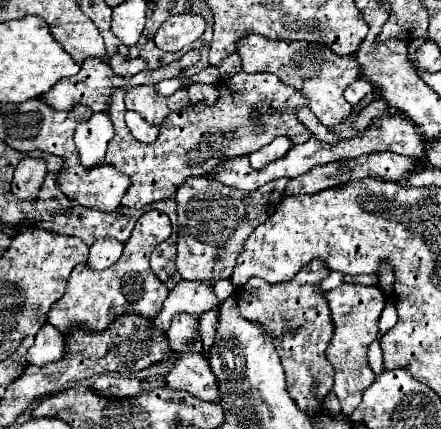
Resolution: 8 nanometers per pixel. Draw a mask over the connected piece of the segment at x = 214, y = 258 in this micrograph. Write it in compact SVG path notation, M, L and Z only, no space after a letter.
M189 178L177 190L177 216L179 216L179 234L177 234L177 272L185 280L229 280L235 268L235 260L241 254L243 242L247 236L265 222L279 206L287 182L271 180L269 184L253 190L241 192L229 188L213 178Z

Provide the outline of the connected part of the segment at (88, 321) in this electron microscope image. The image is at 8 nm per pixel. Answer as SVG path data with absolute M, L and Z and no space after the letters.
M157 210L145 212L137 220L133 234L123 248L123 256L117 260L117 264L113 264L111 268L103 272L95 272L87 268L85 264L79 264L77 268L73 268L63 298L57 300L53 308L49 310L49 324L59 328L61 332L65 332L69 326L85 326L91 330L103 330L117 316L127 314L127 312L139 314L143 318L155 318L161 312L169 290L153 274L149 266L149 256L155 250L155 246L165 242L169 236L171 236L169 216Z

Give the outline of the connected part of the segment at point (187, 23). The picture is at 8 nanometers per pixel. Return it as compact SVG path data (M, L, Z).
M193 14L171 16L155 34L157 48L165 52L179 52L183 46L193 44L205 32L205 20Z

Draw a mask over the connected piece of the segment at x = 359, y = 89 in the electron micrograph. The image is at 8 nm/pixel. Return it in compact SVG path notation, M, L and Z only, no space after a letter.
M357 78L353 84L349 84L347 88L345 88L345 100L349 102L349 104L357 104L365 94L369 94L369 92L373 92L373 86L369 86L365 80L361 80L361 78Z

